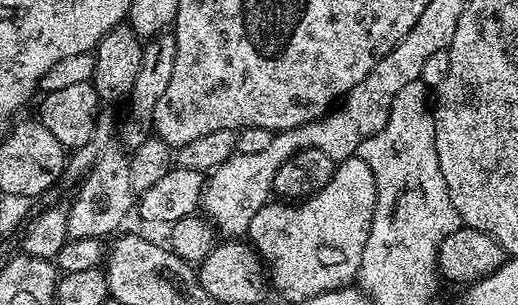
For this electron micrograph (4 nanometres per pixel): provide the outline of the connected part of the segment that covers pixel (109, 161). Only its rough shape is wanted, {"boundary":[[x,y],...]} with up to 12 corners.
{"boundary":[[108,147],[67,210],[68,236],[114,236],[137,203],[130,154]]}

